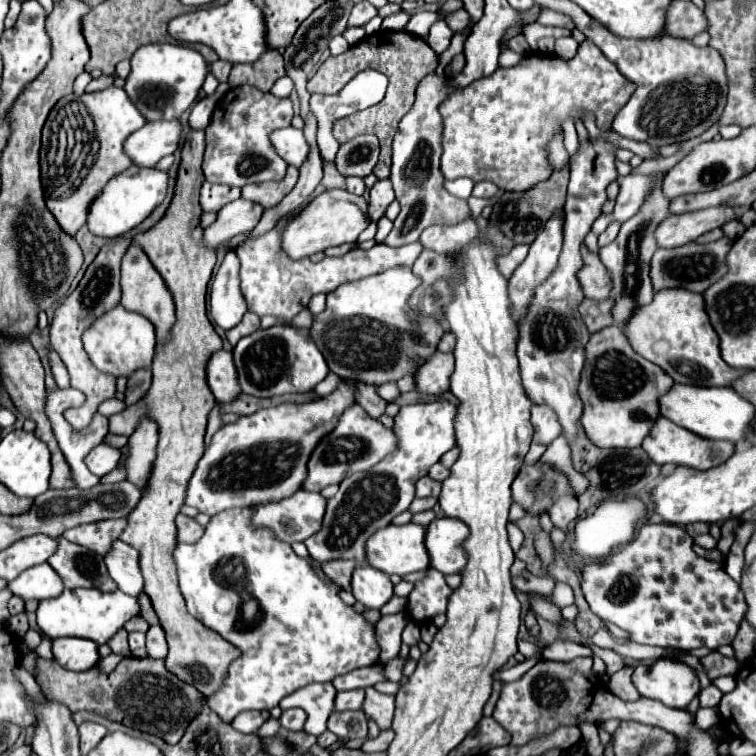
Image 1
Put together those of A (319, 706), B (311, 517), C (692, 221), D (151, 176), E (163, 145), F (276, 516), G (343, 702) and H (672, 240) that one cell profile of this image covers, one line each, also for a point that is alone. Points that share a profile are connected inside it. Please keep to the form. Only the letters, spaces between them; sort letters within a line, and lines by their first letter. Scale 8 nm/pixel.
A
B F
C H
D
E
G

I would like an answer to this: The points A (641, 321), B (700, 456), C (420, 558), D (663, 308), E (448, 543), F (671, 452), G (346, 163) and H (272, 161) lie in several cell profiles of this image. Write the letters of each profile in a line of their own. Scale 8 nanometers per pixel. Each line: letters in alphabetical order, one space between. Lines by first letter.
A D
B F
C
E
G
H

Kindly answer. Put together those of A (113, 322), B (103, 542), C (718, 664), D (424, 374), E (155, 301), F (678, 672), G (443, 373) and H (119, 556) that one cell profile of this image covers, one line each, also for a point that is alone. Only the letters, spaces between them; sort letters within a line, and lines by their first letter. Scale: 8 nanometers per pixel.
A
B
C
D G
E
F
H

